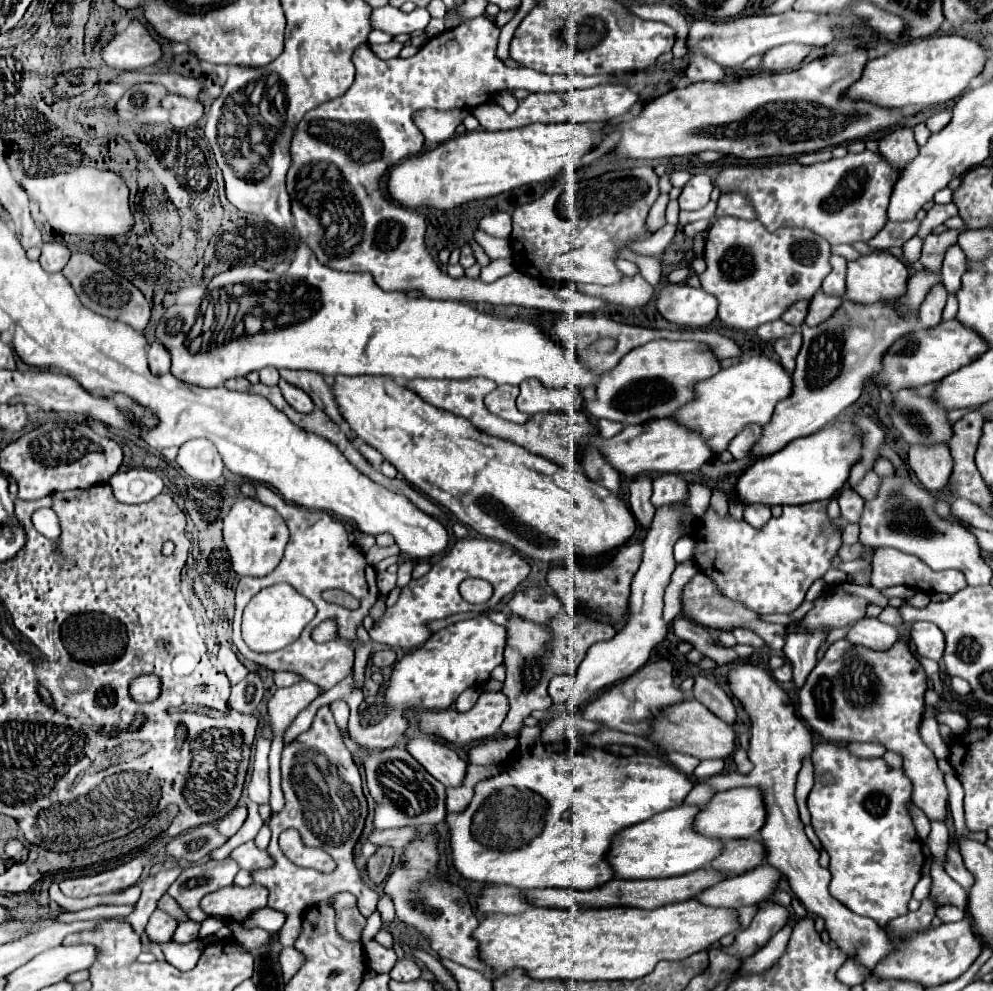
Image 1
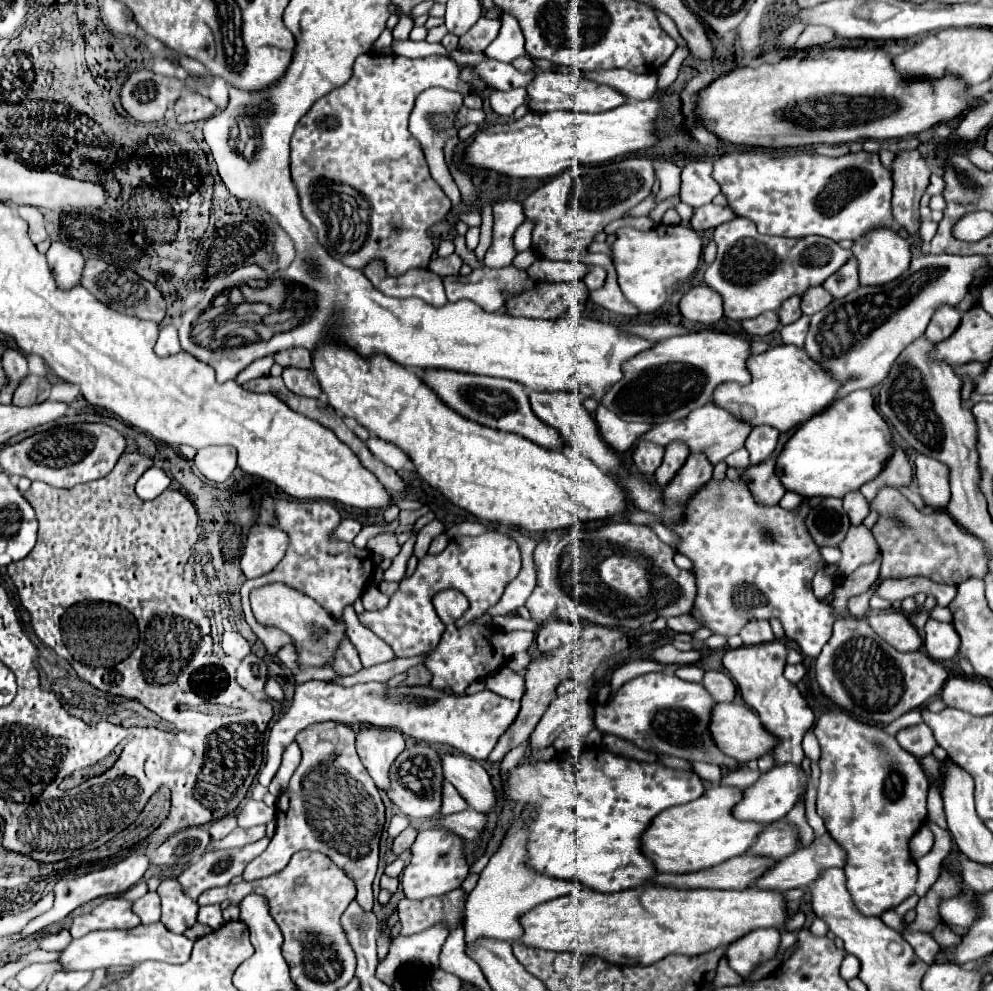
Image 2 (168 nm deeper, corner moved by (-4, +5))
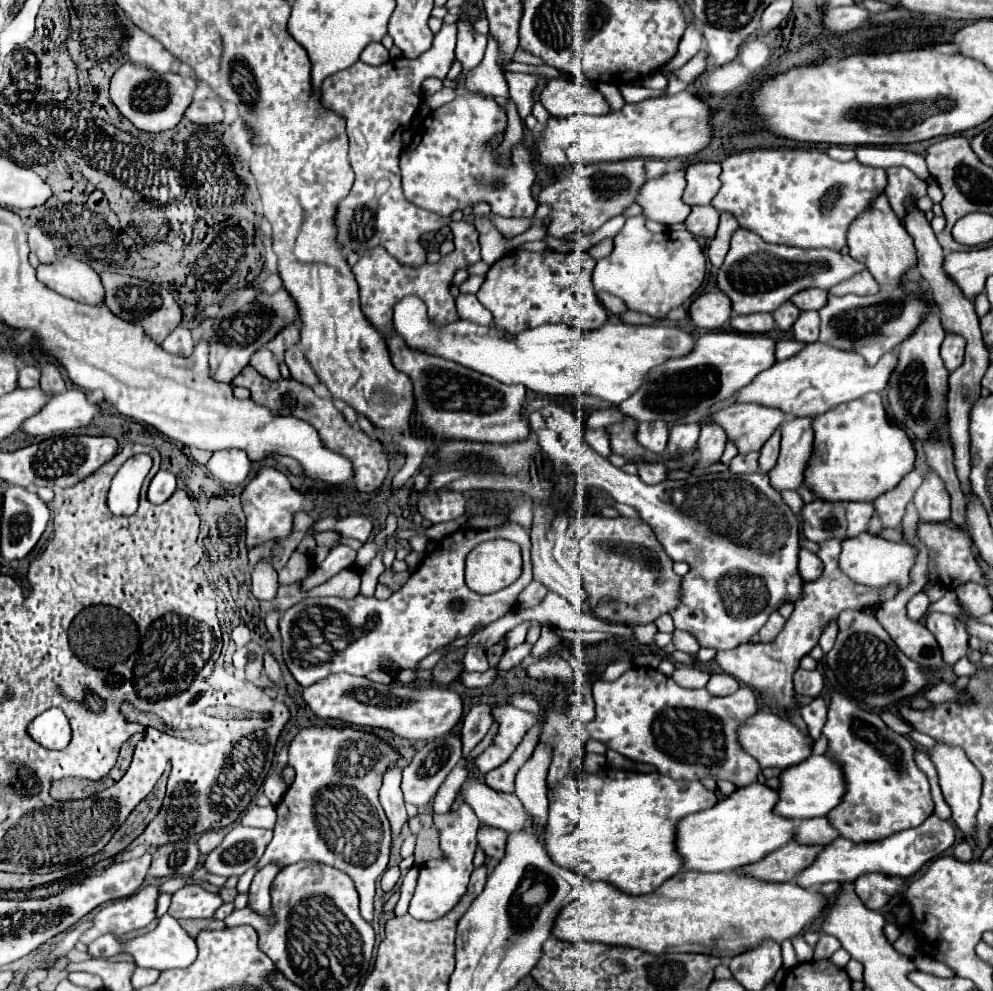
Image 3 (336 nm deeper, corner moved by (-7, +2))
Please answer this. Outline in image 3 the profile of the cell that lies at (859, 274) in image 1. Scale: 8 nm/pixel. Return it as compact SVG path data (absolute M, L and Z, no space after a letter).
M880 195L872 207L862 213L848 229L848 249L854 259L864 259L866 269L872 273L878 285L900 285L902 277L908 273L908 269L916 267L916 251L912 237L902 227L900 219L892 211L886 195Z

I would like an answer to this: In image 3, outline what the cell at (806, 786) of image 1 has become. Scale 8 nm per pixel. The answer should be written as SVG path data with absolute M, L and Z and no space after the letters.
M816 697L810 705L804 705L800 709L800 715L808 725L808 731L810 731L812 739L820 737L820 731L822 731L824 723L826 723L826 711L828 709L826 709L826 703L824 703L822 697Z

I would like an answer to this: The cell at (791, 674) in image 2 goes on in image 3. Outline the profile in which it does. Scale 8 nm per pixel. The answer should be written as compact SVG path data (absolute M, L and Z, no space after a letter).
M798 669L794 673L794 691L806 697L818 697L822 691L822 675L818 671Z

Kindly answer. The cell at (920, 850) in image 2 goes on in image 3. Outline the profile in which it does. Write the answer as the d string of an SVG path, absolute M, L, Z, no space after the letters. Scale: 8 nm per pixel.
M936 815L928 817L922 825L914 827L914 829L906 829L900 831L896 835L890 835L886 839L874 841L874 843L852 843L848 839L836 839L828 845L824 845L820 857L816 855L816 859L804 869L800 871L800 875L796 875L796 885L810 889L810 887L818 887L822 883L830 883L830 881L854 881L856 877L864 875L864 873L886 873L886 875L900 875L900 877L912 877L916 875L924 863L936 859L940 853L944 853L948 847L954 845L956 839L956 829L950 821L942 821Z

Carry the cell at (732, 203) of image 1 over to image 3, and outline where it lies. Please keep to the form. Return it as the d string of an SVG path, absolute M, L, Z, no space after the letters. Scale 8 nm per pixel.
M692 207L692 213L686 217L686 229L696 237L714 237L718 227L718 211L708 207Z

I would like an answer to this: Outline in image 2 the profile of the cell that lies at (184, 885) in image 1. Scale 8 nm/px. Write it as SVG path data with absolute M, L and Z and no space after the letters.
M261 838L253 844L247 844L243 848L227 848L227 850L211 850L209 854L203 854L197 862L189 864L183 874L179 876L181 886L193 900L197 896L213 886L225 886L235 878L241 876L245 866L259 856L269 844L269 838Z

